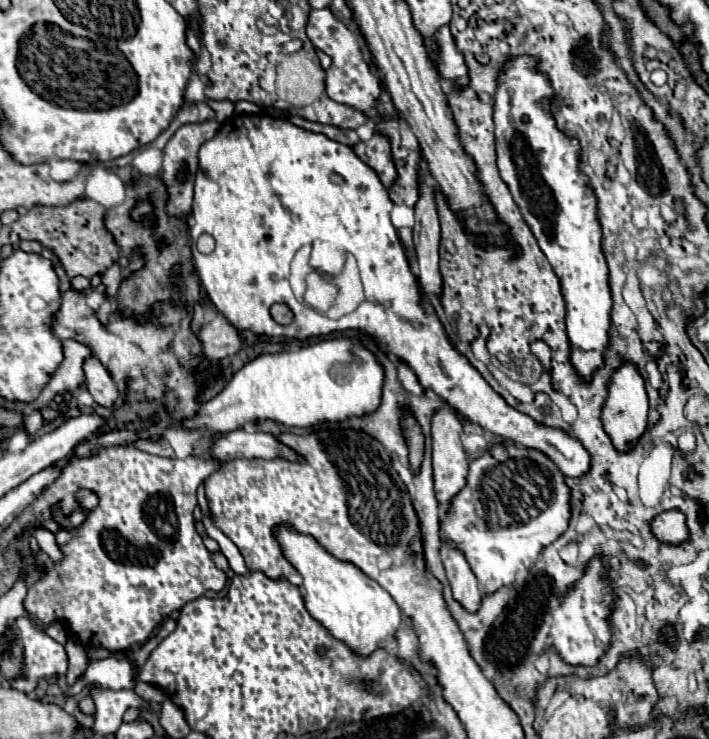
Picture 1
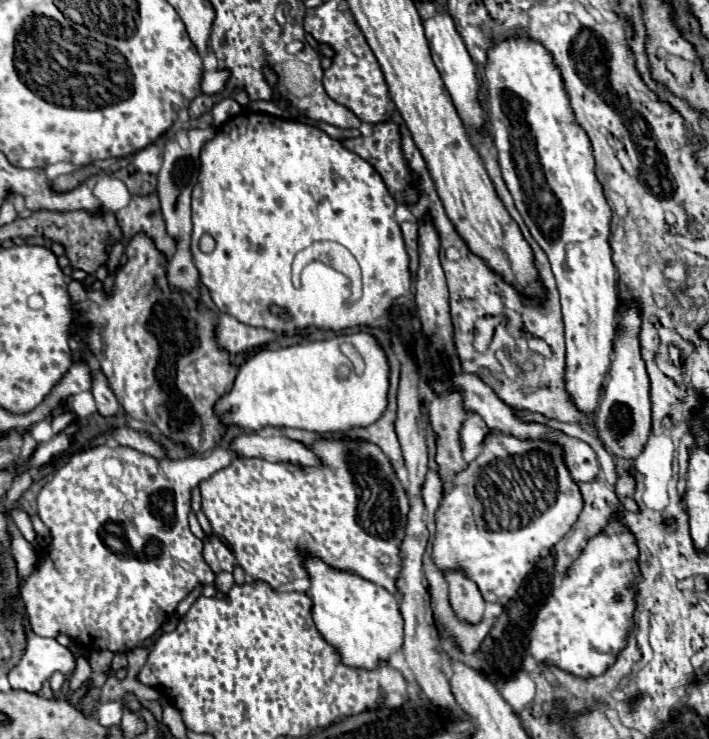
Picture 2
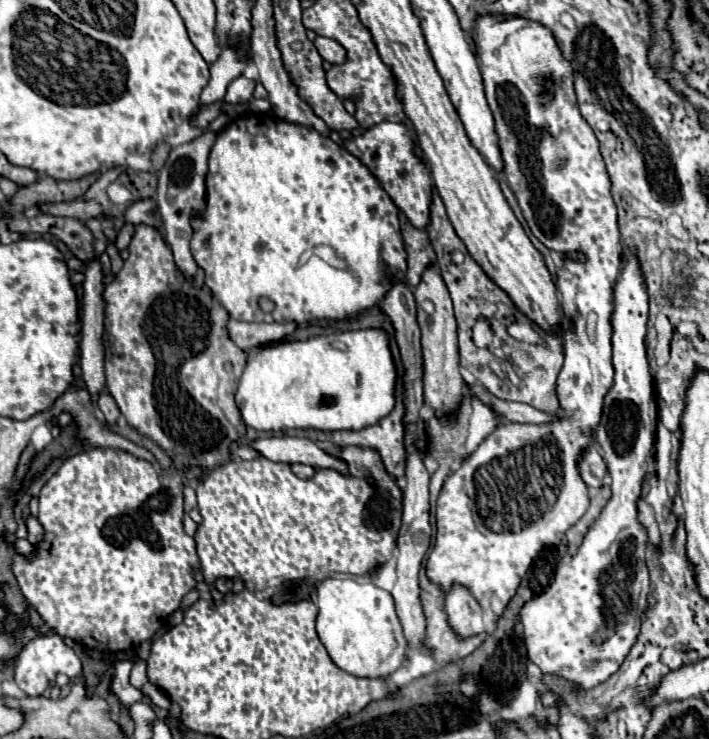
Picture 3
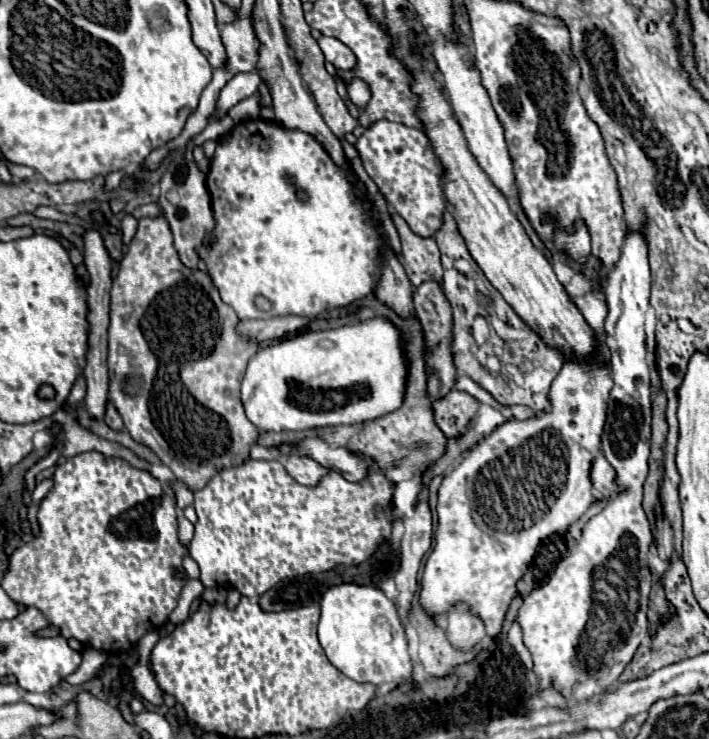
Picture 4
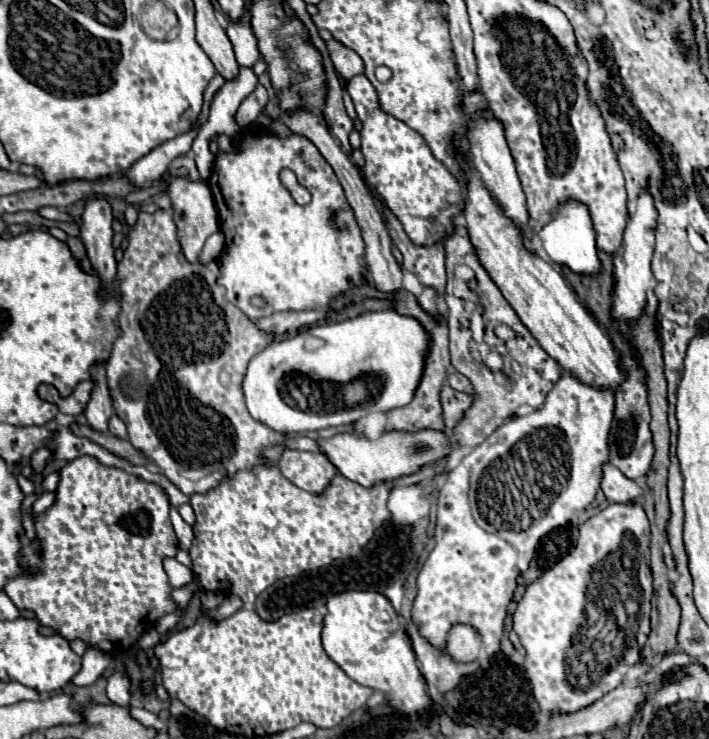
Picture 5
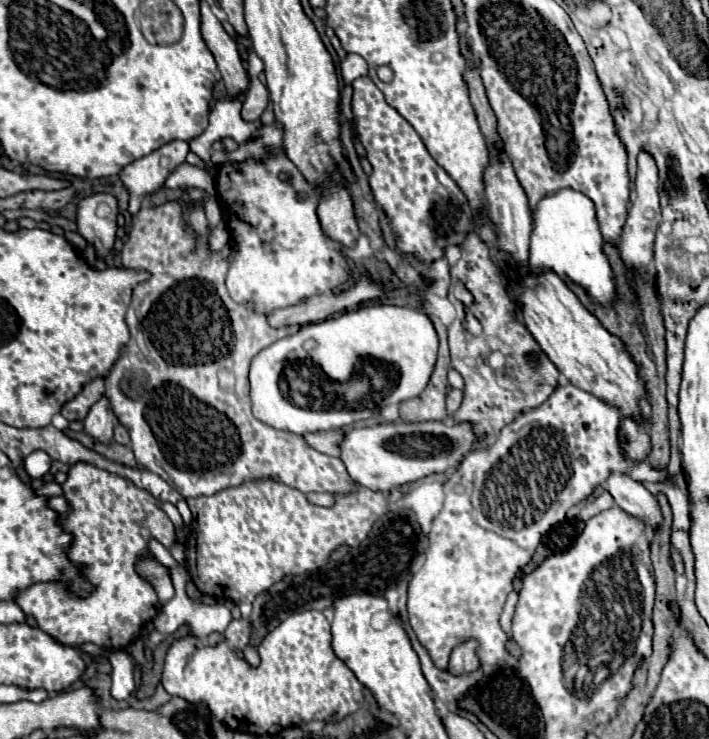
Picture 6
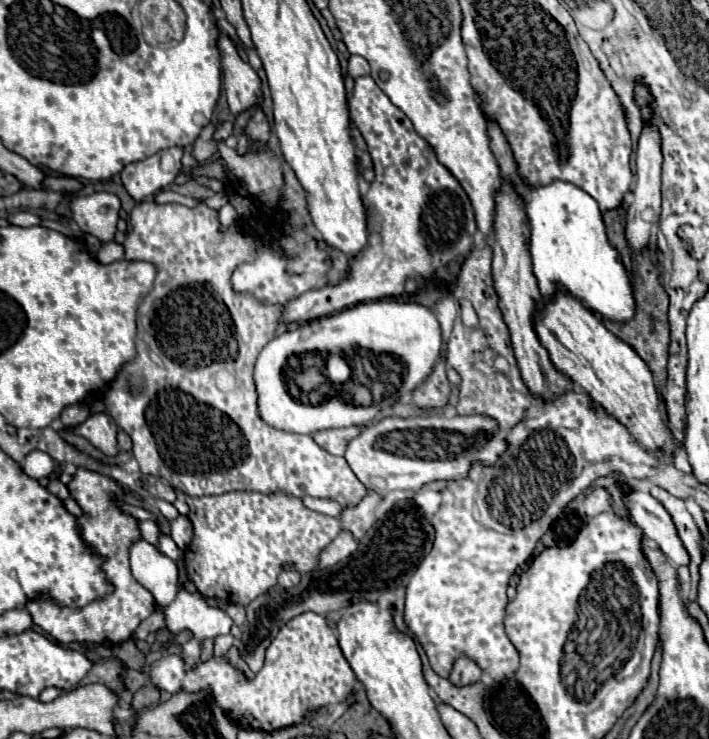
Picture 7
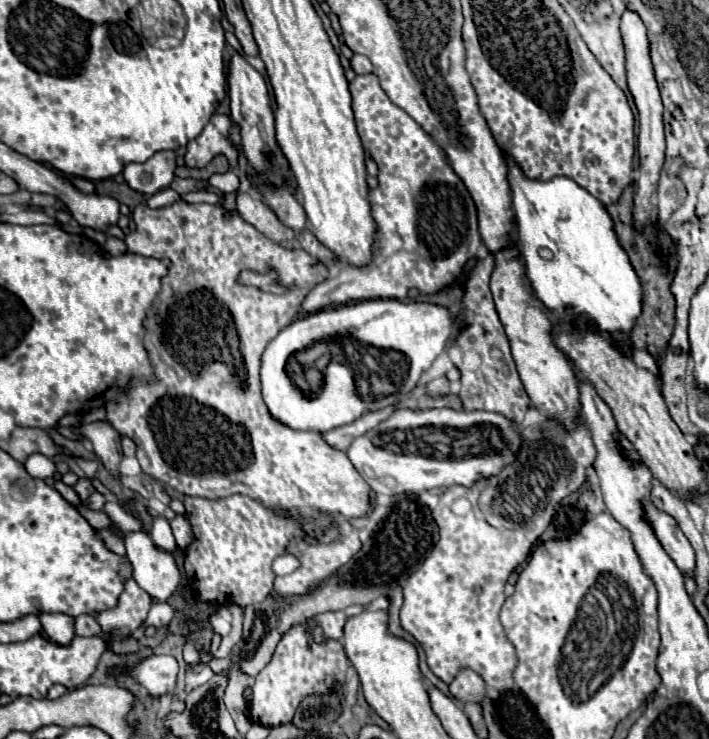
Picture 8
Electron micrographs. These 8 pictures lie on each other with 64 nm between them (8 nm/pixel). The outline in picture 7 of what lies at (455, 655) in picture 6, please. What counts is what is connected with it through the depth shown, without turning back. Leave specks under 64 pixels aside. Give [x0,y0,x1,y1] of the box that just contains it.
[450,656,482,686]

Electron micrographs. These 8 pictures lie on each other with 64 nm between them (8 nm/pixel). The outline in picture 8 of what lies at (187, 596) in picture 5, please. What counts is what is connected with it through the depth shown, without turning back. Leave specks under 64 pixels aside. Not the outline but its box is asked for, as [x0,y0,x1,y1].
[124,532,180,602]

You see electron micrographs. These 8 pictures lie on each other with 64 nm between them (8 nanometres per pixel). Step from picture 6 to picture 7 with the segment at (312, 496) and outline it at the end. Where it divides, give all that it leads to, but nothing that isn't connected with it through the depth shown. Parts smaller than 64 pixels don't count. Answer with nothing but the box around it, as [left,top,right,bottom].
[303,496,342,516]

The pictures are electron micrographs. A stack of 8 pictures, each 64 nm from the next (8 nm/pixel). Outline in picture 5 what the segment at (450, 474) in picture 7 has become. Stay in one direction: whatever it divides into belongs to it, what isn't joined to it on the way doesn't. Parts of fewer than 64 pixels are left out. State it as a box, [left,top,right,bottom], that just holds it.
[316,432,452,486]

